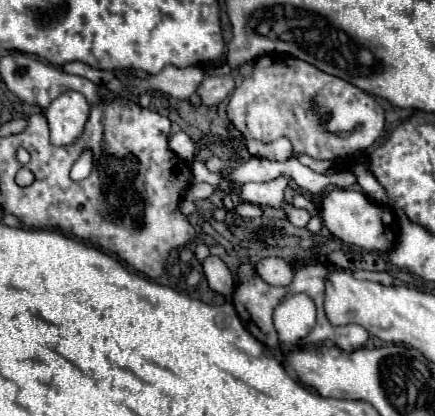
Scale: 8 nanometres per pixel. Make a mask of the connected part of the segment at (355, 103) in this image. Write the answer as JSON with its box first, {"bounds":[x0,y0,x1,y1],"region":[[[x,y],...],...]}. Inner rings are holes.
{"bounds":[226,54,384,166],"region":[[[268,54],[254,62],[252,74],[242,78],[232,92],[226,114],[246,140],[268,144],[286,136],[292,142],[292,156],[306,154],[314,160],[330,160],[336,166],[344,166],[342,162],[348,156],[368,150],[384,130],[384,110],[374,96],[304,60],[282,54]],[[312,102],[322,108],[322,114],[332,114],[326,124],[320,122],[322,114],[310,108]]]}

